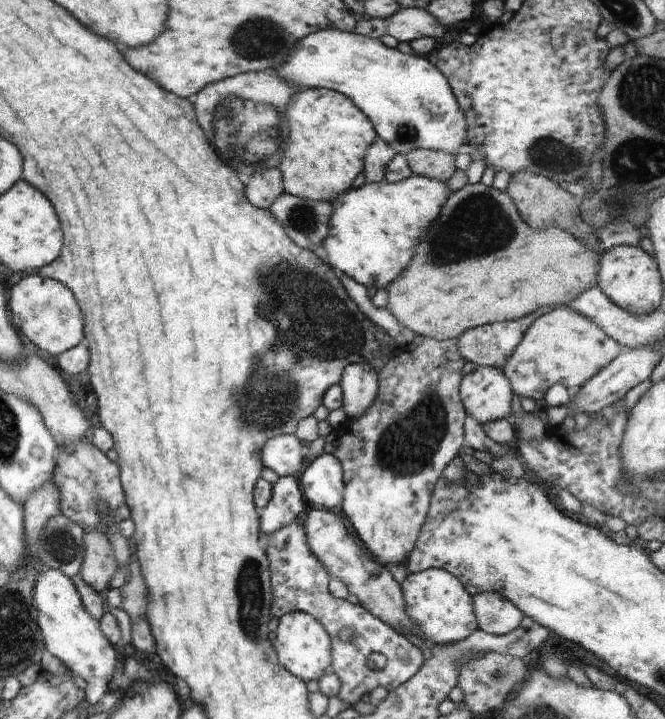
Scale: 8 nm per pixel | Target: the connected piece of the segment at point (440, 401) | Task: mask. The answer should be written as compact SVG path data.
M420 336L416 338L416 348L400 348L394 356L388 356L385 359L382 370L377 372L378 376L378 392L376 398L372 402L372 406L358 418L347 418L344 423L337 429L337 435L341 438L341 442L338 444L338 448L334 448L334 456L340 460L340 464L343 468L343 478L345 483L342 512L348 517L354 530L356 530L362 546L366 546L376 561L382 566L390 565L405 565L408 555L414 550L414 544L418 540L418 534L420 534L420 528L425 523L424 516L430 508L430 501L432 500L432 493L436 486L440 476L443 476L444 468L448 466L448 463L458 455L460 447L465 444L465 436L463 430L463 424L466 418L466 411L464 410L463 400L460 396L460 383L464 378L462 366L467 362L460 356L460 348L458 348L457 339L448 339L444 341L438 341L434 338Z

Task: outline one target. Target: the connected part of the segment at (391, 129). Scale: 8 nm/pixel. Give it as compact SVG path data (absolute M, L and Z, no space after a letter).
M326 29L306 36L298 50L276 68L282 80L292 86L306 89L330 89L347 96L372 123L378 137L389 144L397 154L404 155L414 148L447 152L455 156L466 150L466 120L446 77L430 63L427 56L404 54L389 48L380 39L361 34Z

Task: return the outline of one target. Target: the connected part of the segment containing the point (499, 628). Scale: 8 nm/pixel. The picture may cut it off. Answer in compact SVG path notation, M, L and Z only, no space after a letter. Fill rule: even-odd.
M484 592L472 597L478 629L493 635L510 634L516 630L524 615L510 600L498 592Z

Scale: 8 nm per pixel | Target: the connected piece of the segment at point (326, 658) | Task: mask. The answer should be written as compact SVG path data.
M303 611L284 614L272 634L272 646L280 665L303 682L320 679L327 673L331 664L331 641L326 630Z

